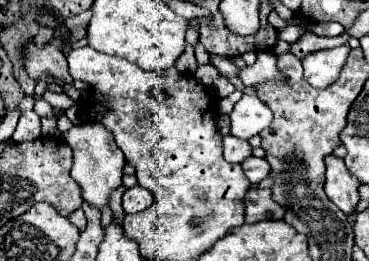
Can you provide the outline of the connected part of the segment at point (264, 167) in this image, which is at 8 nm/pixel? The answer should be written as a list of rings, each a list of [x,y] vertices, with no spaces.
[[[251,156],[251,158],[247,158],[243,164],[243,172],[245,172],[245,176],[253,182],[253,184],[259,184],[269,172],[271,172],[271,166],[269,166],[269,162],[265,160],[265,158],[257,158],[257,156]]]

